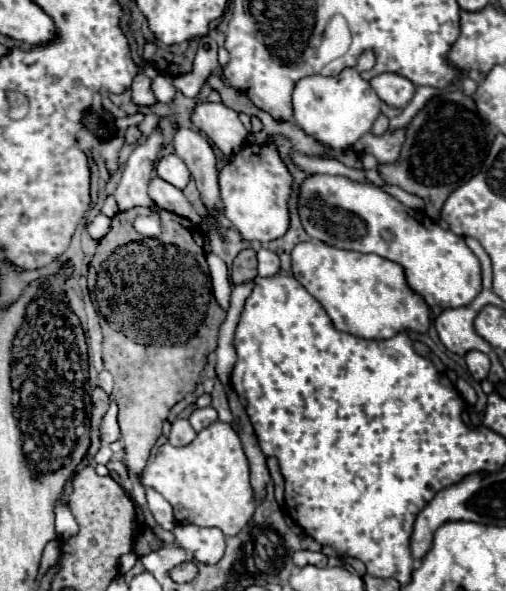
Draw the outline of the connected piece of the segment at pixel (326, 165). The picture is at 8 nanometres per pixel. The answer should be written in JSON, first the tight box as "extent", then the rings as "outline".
{"extent":[289,152,363,180],"outline":[[[289,152],[289,158],[295,166],[299,166],[307,174],[339,174],[347,176],[351,180],[363,180],[363,172],[357,168],[349,168],[337,160],[321,160],[321,158],[309,158],[301,156],[297,152]]]}

